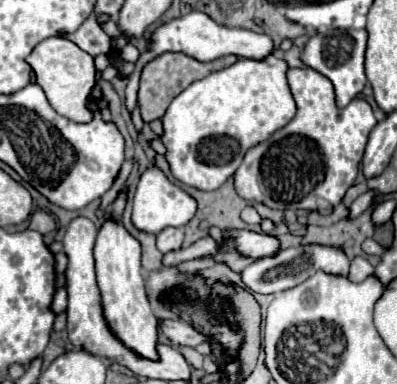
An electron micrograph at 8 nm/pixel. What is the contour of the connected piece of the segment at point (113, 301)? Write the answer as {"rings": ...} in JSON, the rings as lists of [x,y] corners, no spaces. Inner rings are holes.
{"rings":[[[110,216],[98,230],[94,258],[96,258],[98,288],[102,292],[104,318],[108,320],[112,332],[136,354],[158,360],[156,354],[158,318],[152,314],[148,294],[144,290],[144,274],[140,266],[140,242],[124,228],[122,222]]]}

